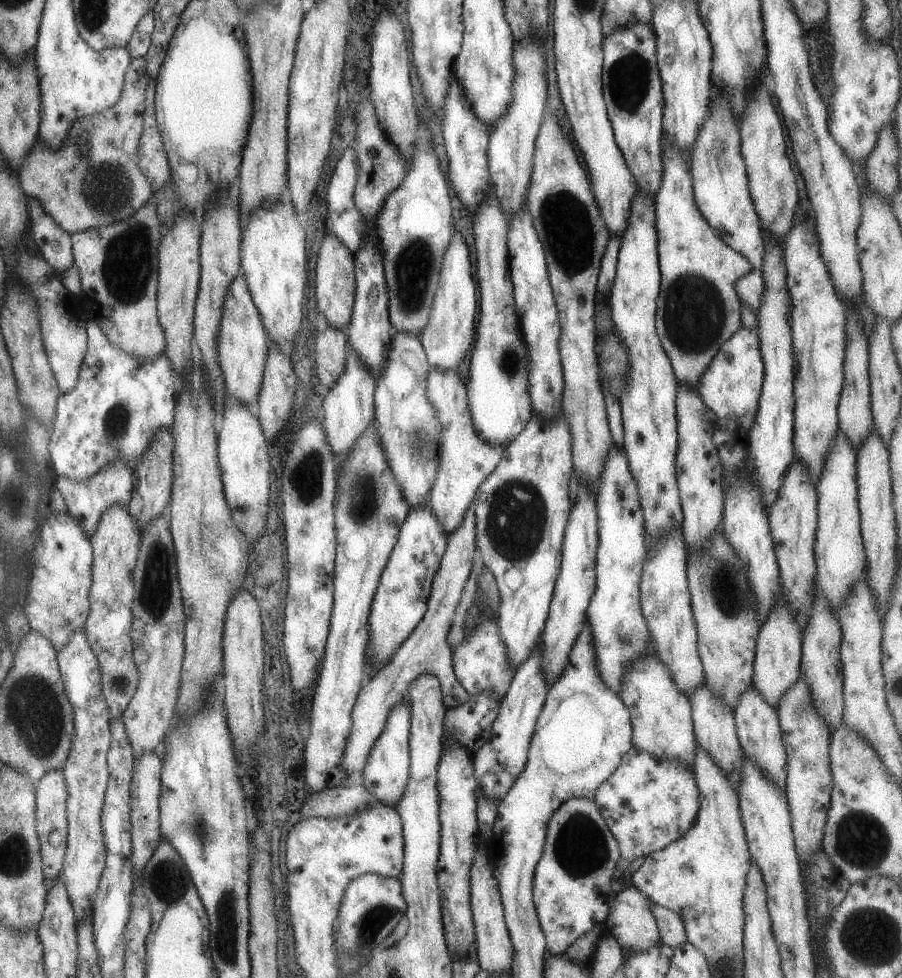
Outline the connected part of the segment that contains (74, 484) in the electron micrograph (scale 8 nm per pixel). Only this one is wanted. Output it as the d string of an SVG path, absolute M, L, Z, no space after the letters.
M114 457L104 469L90 475L89 478L76 481L63 475L55 479L55 486L61 493L66 504L67 512L77 521L87 538L94 533L100 516L105 509L113 504L126 507L130 501L133 488L133 474L121 457Z

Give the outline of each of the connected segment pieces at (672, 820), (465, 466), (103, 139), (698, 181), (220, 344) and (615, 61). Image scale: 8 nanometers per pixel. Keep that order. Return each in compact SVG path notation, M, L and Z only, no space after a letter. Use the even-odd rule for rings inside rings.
M631 747L621 759L613 774L606 778L595 791L595 806L603 817L611 834L615 837L620 850L618 872L624 874L622 882L631 886L632 874L629 863L637 857L651 854L663 848L668 842L679 838L693 824L699 810L698 788L690 767L683 765L678 759L658 759L646 752L636 751Z
M429 366L425 396L434 408L440 426L438 467L433 486L428 492L427 504L439 526L449 536L449 533L461 526L463 515L471 506L477 487L495 470L505 446L489 446L478 437L471 422L466 386L459 380L455 369L442 371Z
M143 57L132 58L124 74L124 83L119 100L115 105L103 109L96 115L74 120L66 139L58 149L50 149L38 138L28 156L17 170L21 190L27 199L39 201L43 212L49 215L70 236L91 227L111 225L129 218L153 196L145 173L138 165L137 147L142 133L144 119L144 92L150 79L145 70ZM82 139L88 141L88 153L78 155Z
M712 84L712 96L710 97L710 115L704 118L698 130L692 149L689 151L689 173L692 178L692 193L696 207L701 216L711 229L715 230L718 237L729 247L745 257L750 264L749 272L739 277L734 282L734 289L743 305L753 310L757 310L760 305L764 291L762 279L762 258L764 255L764 240L762 238L762 228L759 224L757 213L755 212L749 191L745 165L741 156L740 134L738 131L737 119L730 113L728 102L720 89Z
M238 272L227 289L218 326L216 351L226 393L247 406L258 395L269 340L259 313L253 304L242 272Z
M650 23L614 30L602 41L602 95L619 147L639 193L653 197L662 177L663 95L656 61L656 36Z

